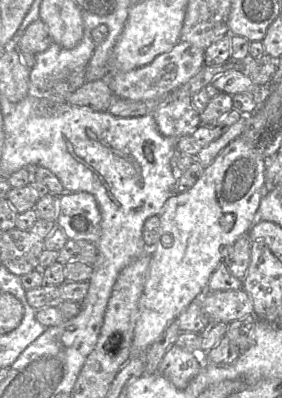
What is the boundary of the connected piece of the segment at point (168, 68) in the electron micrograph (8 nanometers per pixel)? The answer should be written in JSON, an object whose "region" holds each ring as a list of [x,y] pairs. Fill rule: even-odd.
{"region":[[[179,41],[169,52],[157,56],[150,64],[134,70],[110,74],[108,86],[114,97],[133,101],[161,100],[190,80],[204,65],[205,50]]]}

